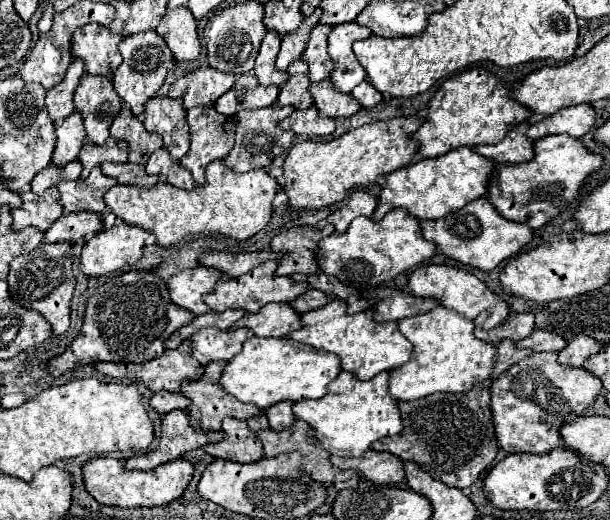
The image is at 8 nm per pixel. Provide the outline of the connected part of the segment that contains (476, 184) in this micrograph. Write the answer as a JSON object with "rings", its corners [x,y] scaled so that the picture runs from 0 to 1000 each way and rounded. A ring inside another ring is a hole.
{"rings":[[[751,283],[738,294],[728,294],[711,306],[689,306],[662,325],[643,329],[633,337],[633,352],[626,375],[620,379],[620,406],[610,413],[613,421],[626,421],[636,406],[662,398],[672,413],[685,421],[721,421],[731,417],[761,394],[793,379],[800,371],[800,352],[807,333],[813,329],[813,313],[800,302],[784,298],[770,283]]]}

